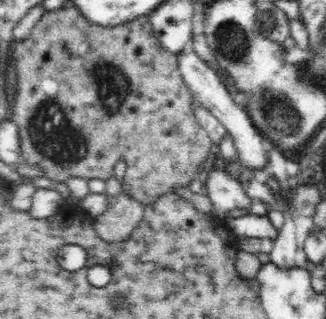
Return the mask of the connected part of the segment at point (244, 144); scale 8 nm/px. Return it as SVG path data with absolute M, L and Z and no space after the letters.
M178 51L175 54L178 60L178 69L183 77L184 83L193 95L195 101L199 101L202 108L211 111L211 114L221 121L221 124L226 128L227 133L233 139L236 153L240 158L240 165L250 167L253 171L262 171L269 161L268 145L262 136L262 133L254 127L250 116L244 107L236 104L232 100L231 91L222 83L222 78L216 74L206 62L204 62L196 52L193 51Z

